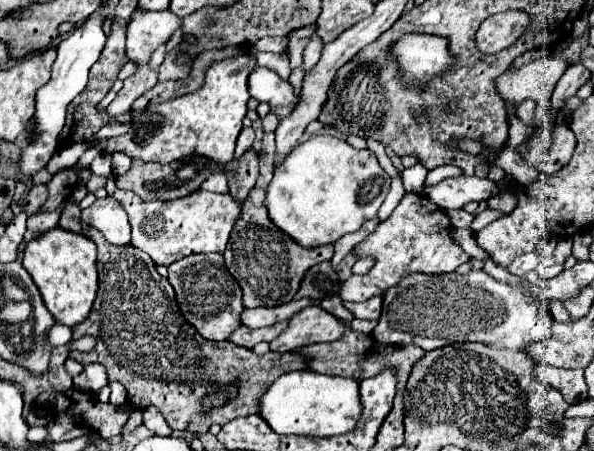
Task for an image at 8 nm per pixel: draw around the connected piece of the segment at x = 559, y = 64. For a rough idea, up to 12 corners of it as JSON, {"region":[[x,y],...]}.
{"region":[[543,56],[495,80],[505,104],[537,102],[535,126],[551,120],[551,94],[569,66]]}

